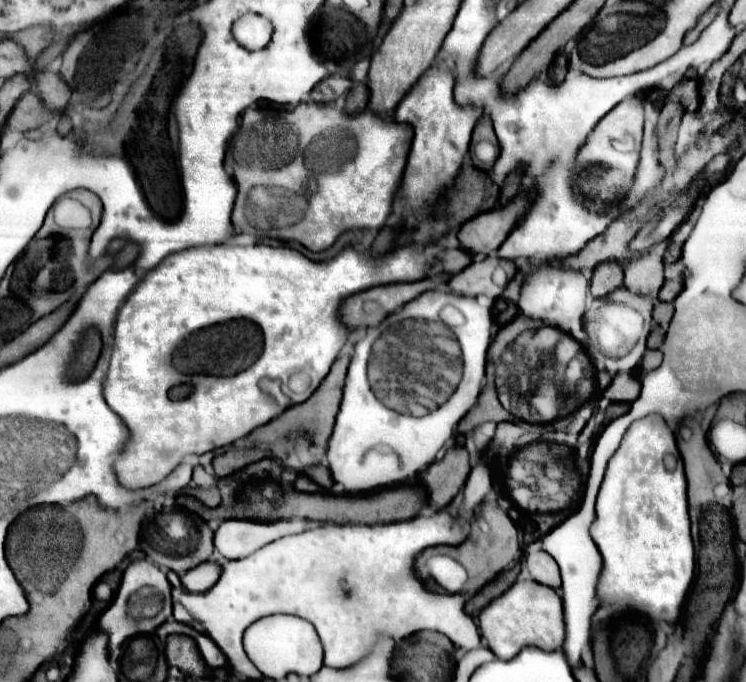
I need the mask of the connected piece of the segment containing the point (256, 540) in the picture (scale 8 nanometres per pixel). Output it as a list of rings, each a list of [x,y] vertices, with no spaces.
[[[280,519],[280,521],[222,521],[214,533],[214,547],[226,559],[242,559],[252,555],[256,549],[292,535],[302,533],[306,525],[300,519]]]

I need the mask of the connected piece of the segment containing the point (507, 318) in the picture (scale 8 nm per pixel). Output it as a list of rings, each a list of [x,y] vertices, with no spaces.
[[[498,299],[494,309],[496,309],[496,325],[498,327],[504,327],[506,323],[510,323],[516,317],[516,305],[508,299]]]

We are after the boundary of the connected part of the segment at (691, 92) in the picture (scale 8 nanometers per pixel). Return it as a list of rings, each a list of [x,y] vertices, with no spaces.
[[[684,79],[682,83],[678,83],[672,93],[680,99],[682,107],[686,113],[692,113],[698,109],[700,105],[700,95],[698,95],[698,83],[696,81],[690,81],[690,79]]]

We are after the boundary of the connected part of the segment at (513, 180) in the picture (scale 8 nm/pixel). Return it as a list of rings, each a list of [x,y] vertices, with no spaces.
[[[517,169],[506,177],[506,181],[504,181],[502,189],[500,189],[500,205],[506,205],[508,201],[512,201],[516,197],[516,193],[520,189],[520,177],[522,175],[522,169]]]

